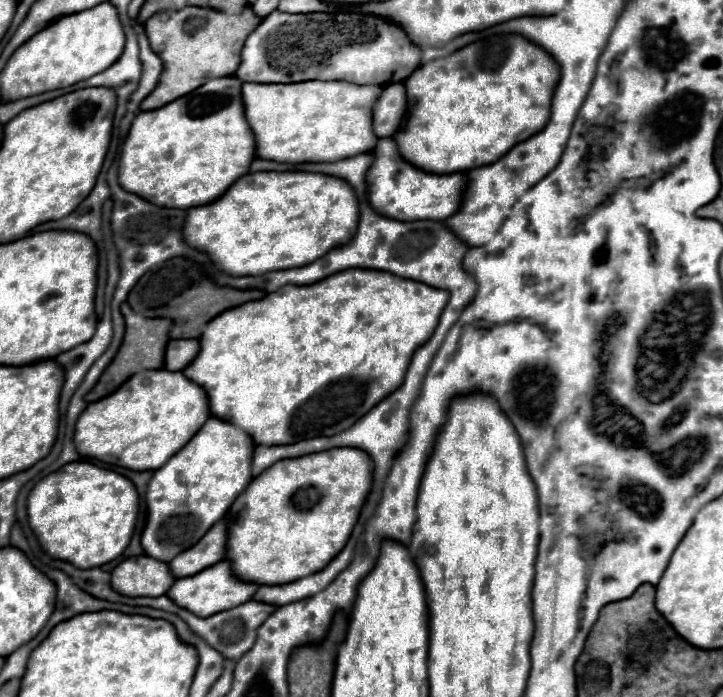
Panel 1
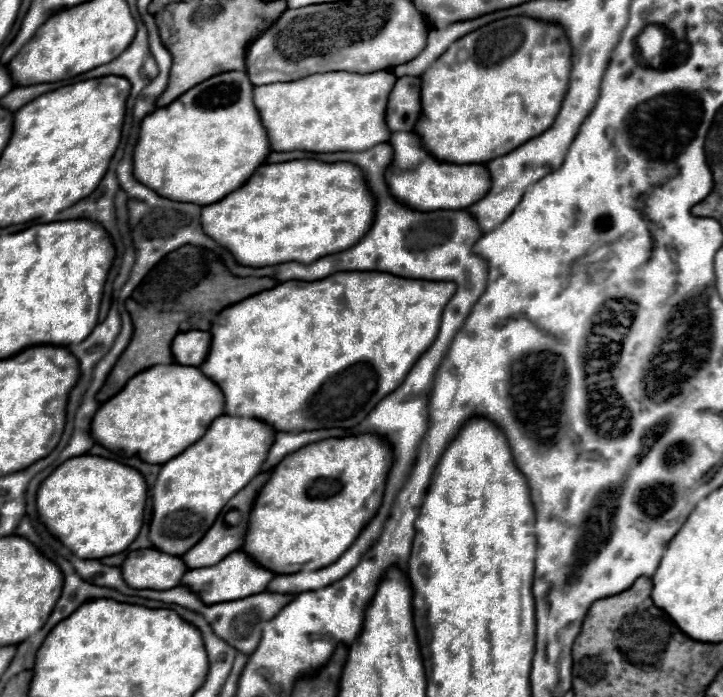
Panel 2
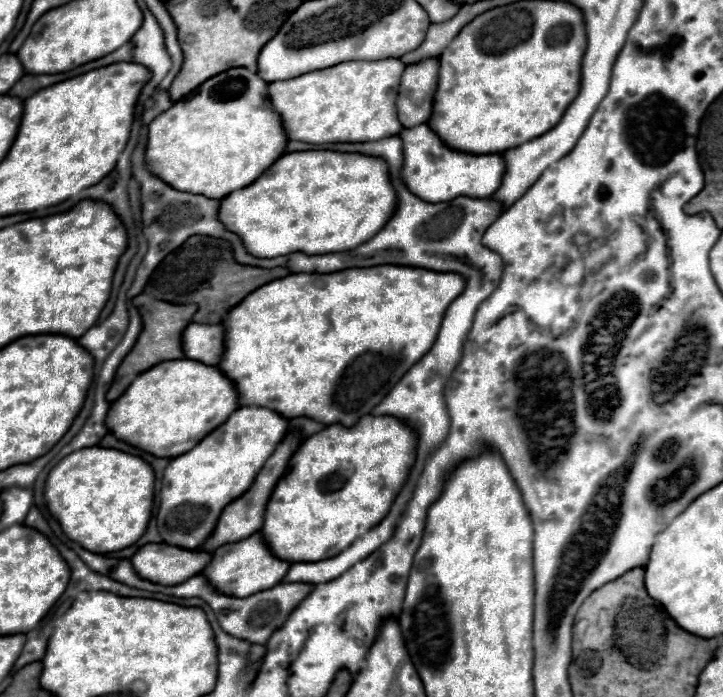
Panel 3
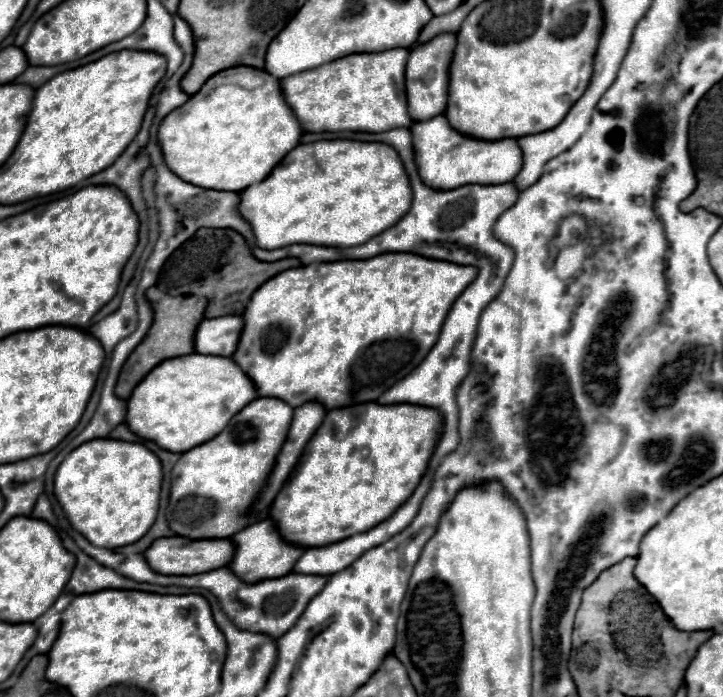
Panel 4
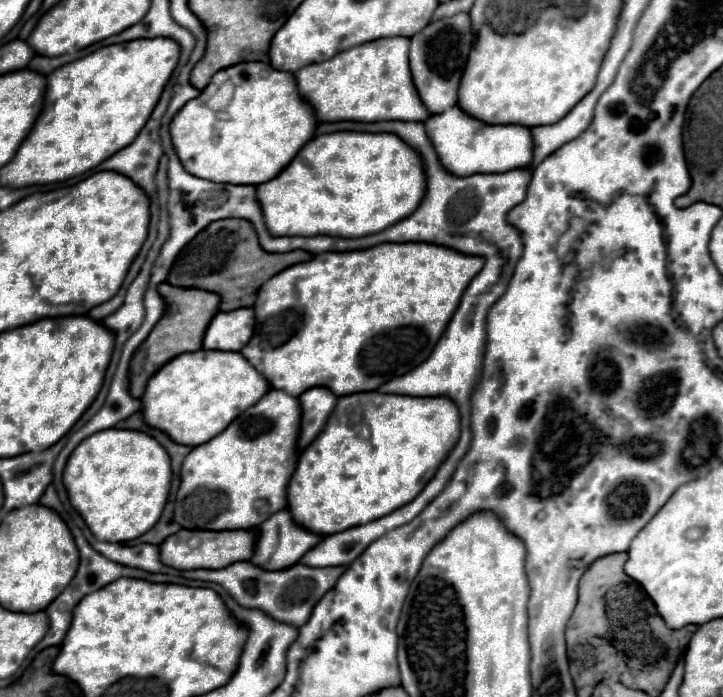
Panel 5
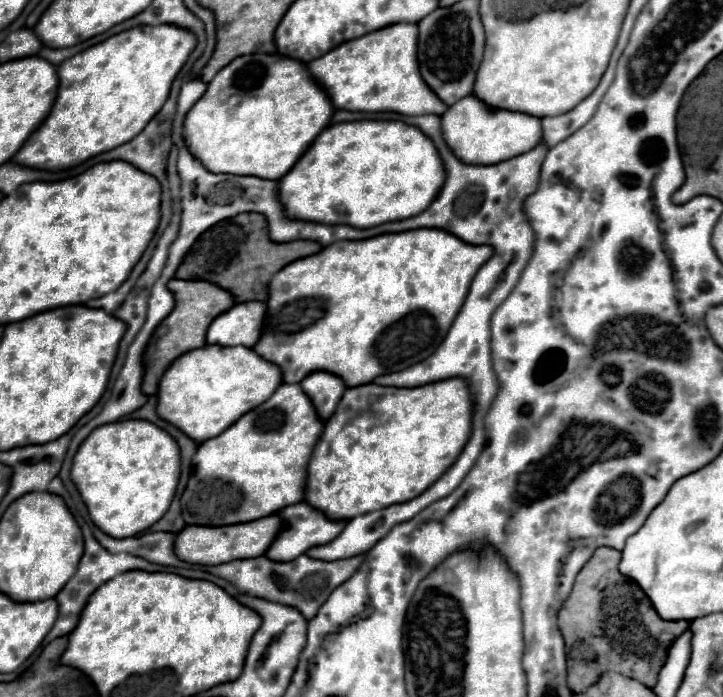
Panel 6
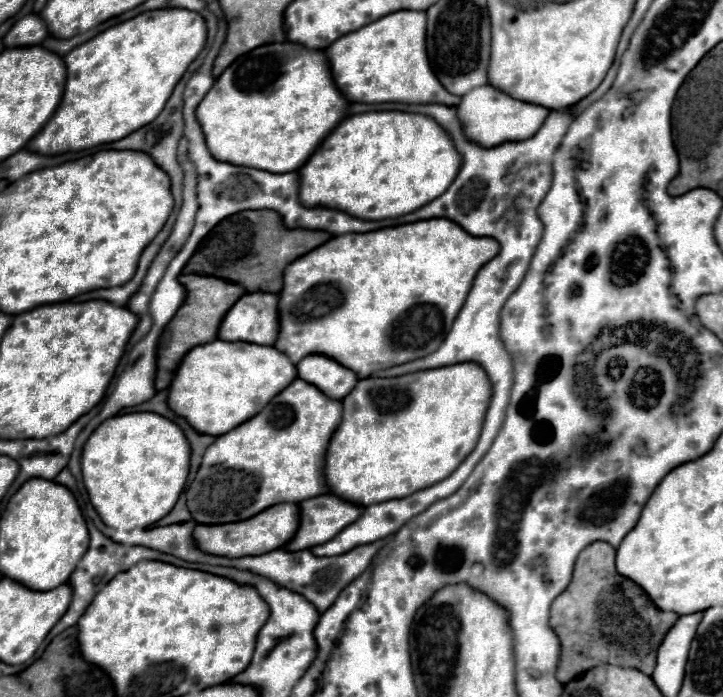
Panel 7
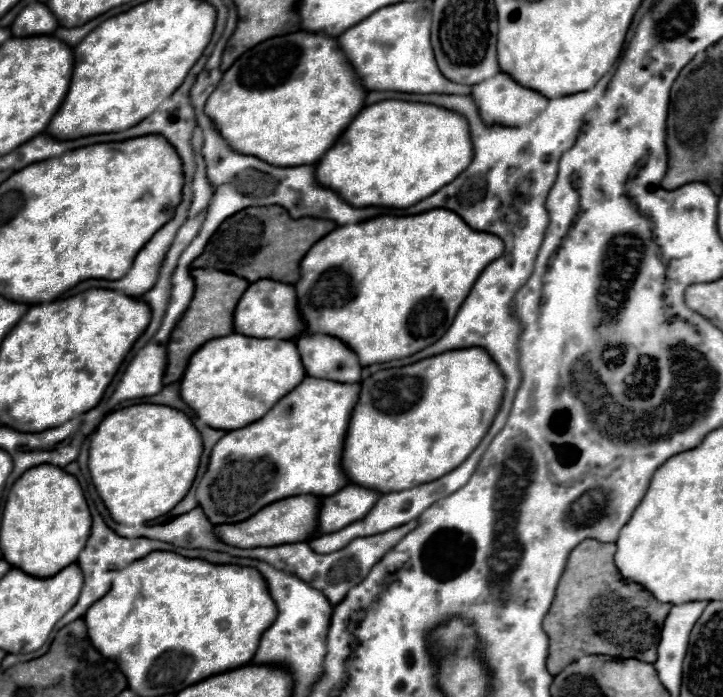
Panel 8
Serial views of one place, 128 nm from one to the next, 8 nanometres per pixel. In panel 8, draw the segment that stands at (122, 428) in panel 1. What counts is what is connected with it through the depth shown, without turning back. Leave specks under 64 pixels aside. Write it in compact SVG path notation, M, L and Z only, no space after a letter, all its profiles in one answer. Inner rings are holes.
M230 334L222 338L214 338L202 348L198 348L184 370L180 380L180 398L194 410L194 414L214 430L230 430L242 428L242 424L250 424L260 420L286 392L290 392L298 382L306 378L298 348L290 340L258 340L250 336Z

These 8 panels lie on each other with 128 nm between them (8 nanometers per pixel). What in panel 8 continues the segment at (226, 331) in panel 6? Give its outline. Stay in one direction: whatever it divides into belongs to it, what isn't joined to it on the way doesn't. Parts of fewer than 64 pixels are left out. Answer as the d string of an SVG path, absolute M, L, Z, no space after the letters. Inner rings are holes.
M258 280L248 286L234 310L234 334L246 334L254 338L288 340L302 330L302 320L296 310L296 292L292 284L274 280Z

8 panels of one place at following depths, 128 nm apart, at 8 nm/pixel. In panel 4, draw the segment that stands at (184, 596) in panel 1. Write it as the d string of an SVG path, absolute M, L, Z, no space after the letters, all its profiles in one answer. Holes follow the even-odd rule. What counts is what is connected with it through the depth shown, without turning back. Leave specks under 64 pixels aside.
M262 520L258 524L252 524L250 528L236 532L230 540L234 544L234 556L232 556L230 564L226 564L226 568L232 570L240 580L244 580L248 584L260 582L260 580L270 580L270 578L282 578L282 576L290 574L296 560L304 554L302 548L288 546L280 538L272 520Z

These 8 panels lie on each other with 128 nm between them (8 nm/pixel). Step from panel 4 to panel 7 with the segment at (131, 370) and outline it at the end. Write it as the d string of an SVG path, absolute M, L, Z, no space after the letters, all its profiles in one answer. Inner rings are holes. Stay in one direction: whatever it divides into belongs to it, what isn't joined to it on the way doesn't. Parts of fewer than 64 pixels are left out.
M188 274L188 276L180 276L178 280L186 288L186 300L182 302L182 306L178 308L174 318L166 324L166 328L160 336L158 362L156 362L156 390L168 388L170 378L174 376L172 372L178 368L180 360L188 354L188 350L192 350L194 346L200 346L204 342L216 340L218 326L220 326L224 314L234 306L234 302L238 298L242 298L246 294L246 290L240 288L238 284L232 284L232 282L226 282L220 278L212 278L212 276Z

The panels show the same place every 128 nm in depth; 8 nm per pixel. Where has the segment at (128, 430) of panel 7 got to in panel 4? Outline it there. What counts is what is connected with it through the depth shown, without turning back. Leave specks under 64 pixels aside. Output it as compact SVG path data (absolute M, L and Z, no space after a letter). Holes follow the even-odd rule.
M90 440L72 450L54 474L54 494L72 528L98 548L140 540L156 520L162 484L160 460L140 444Z

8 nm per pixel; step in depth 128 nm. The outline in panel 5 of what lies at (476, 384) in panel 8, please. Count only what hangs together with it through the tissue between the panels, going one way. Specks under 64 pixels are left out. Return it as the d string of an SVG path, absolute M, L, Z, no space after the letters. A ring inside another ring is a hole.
M360 392L352 396L342 396L338 398L324 430L314 438L314 442L302 452L298 458L298 468L294 470L294 476L290 478L288 490L286 490L286 508L292 514L292 520L300 524L302 528L320 534L320 536L330 536L334 532L344 532L346 528L352 528L354 524L368 524L370 520L378 520L378 516L386 516L386 512L394 512L394 508L402 508L402 504L408 504L422 492L424 484L432 480L434 472L446 458L446 454L452 450L452 446L458 442L460 436L460 416L458 408L454 406L452 400L448 398L414 398L414 396L396 396L396 394L378 394L378 392Z

